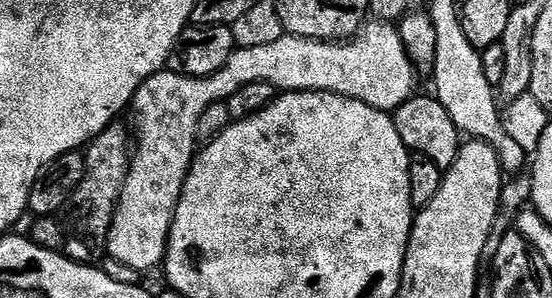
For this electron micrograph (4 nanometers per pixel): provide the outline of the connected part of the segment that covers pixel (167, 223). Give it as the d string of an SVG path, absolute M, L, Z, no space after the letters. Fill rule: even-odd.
M390 21L367 22L353 39L345 41L302 39L298 35L283 33L280 41L272 41L272 45L238 47L232 53L232 57L228 57L228 65L224 65L224 69L199 79L177 75L169 69L157 71L140 85L140 89L134 95L132 112L134 111L133 130L136 132L136 142L132 147L130 168L120 193L120 201L112 217L112 229L108 233L106 250L109 258L121 261L122 264L143 273L149 273L153 267L163 266L176 205L180 201L184 181L188 177L190 167L194 163L196 148L199 146L196 125L200 122L204 109L208 109L214 103L225 103L228 97L232 97L232 93L236 93L236 89L244 89L244 85L252 85L254 81L268 81L282 93L327 91L352 97L356 101L364 101L364 105L372 105L372 109L393 113L404 100L415 94L414 79L416 80L414 62L404 49L404 41L400 41L397 26Z

